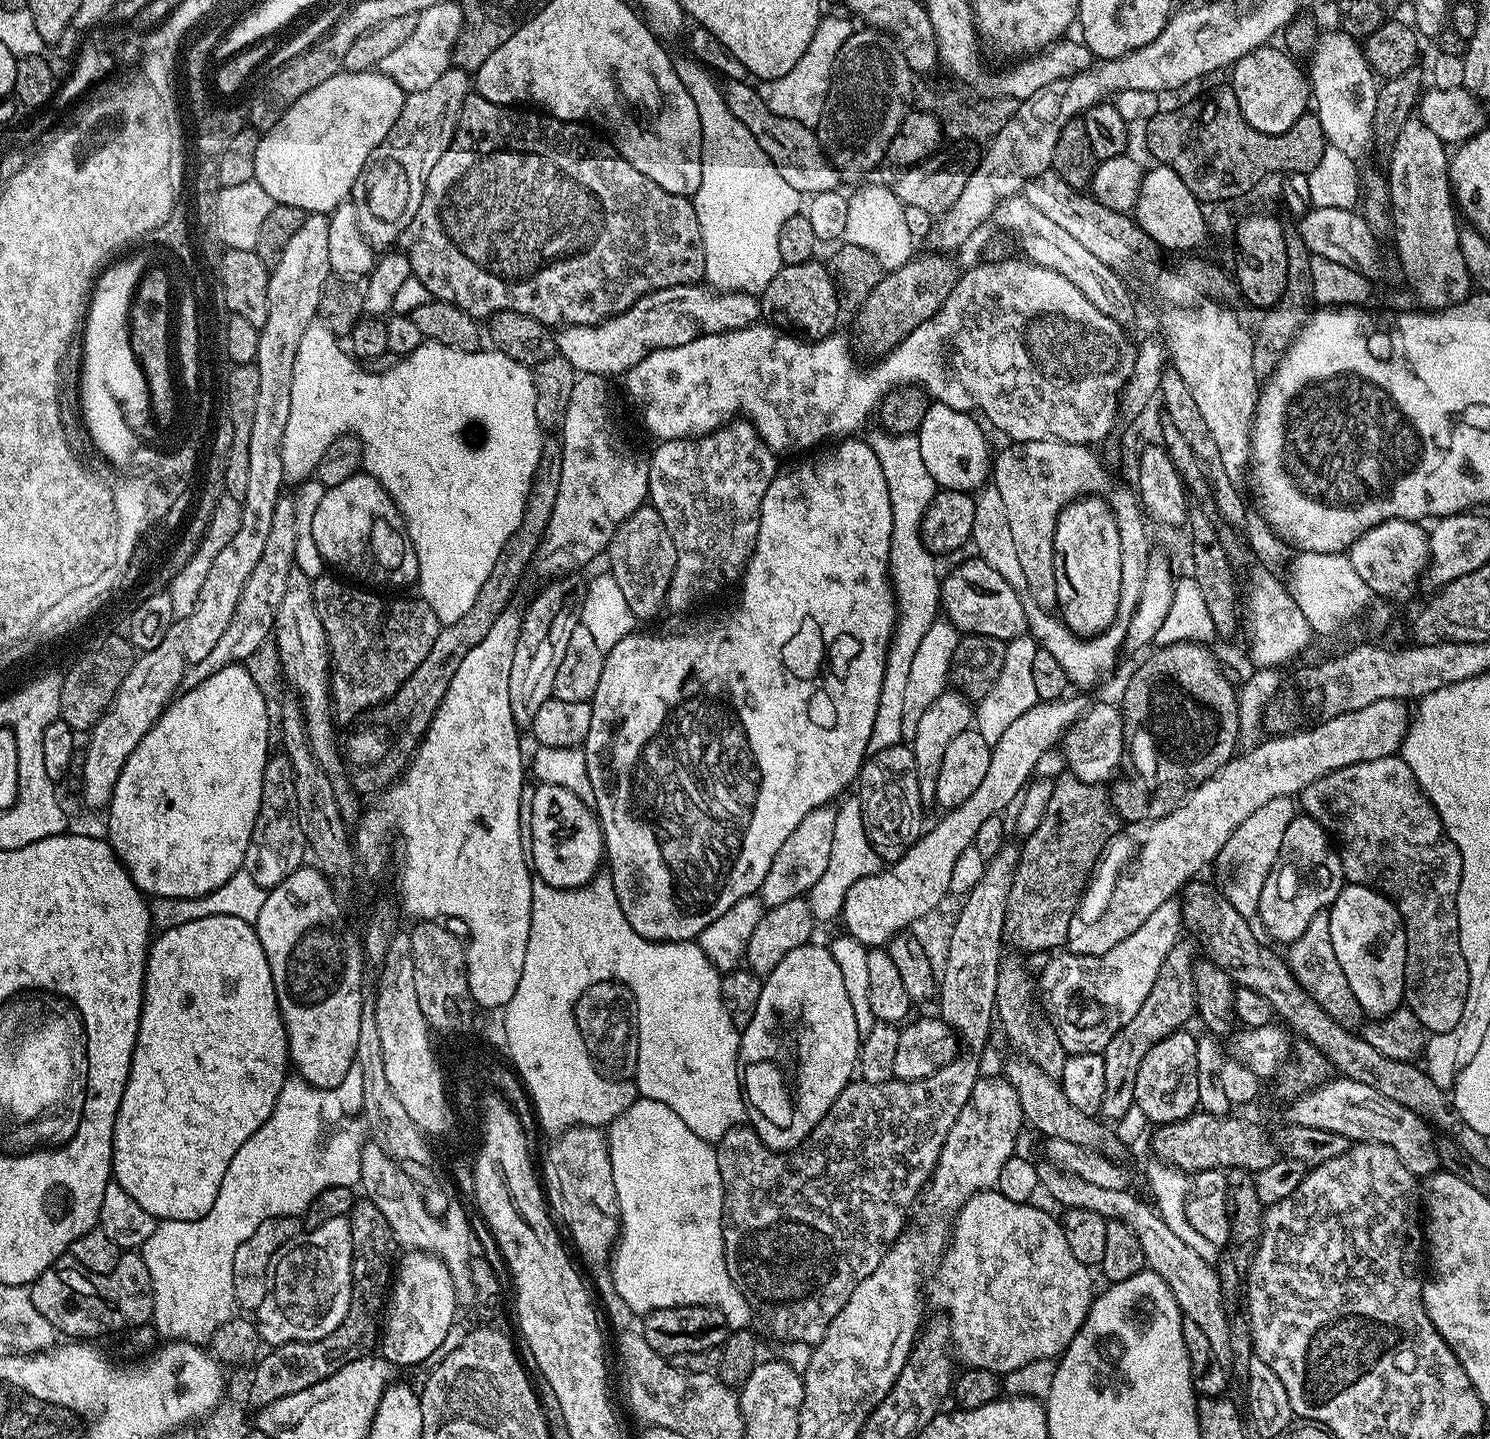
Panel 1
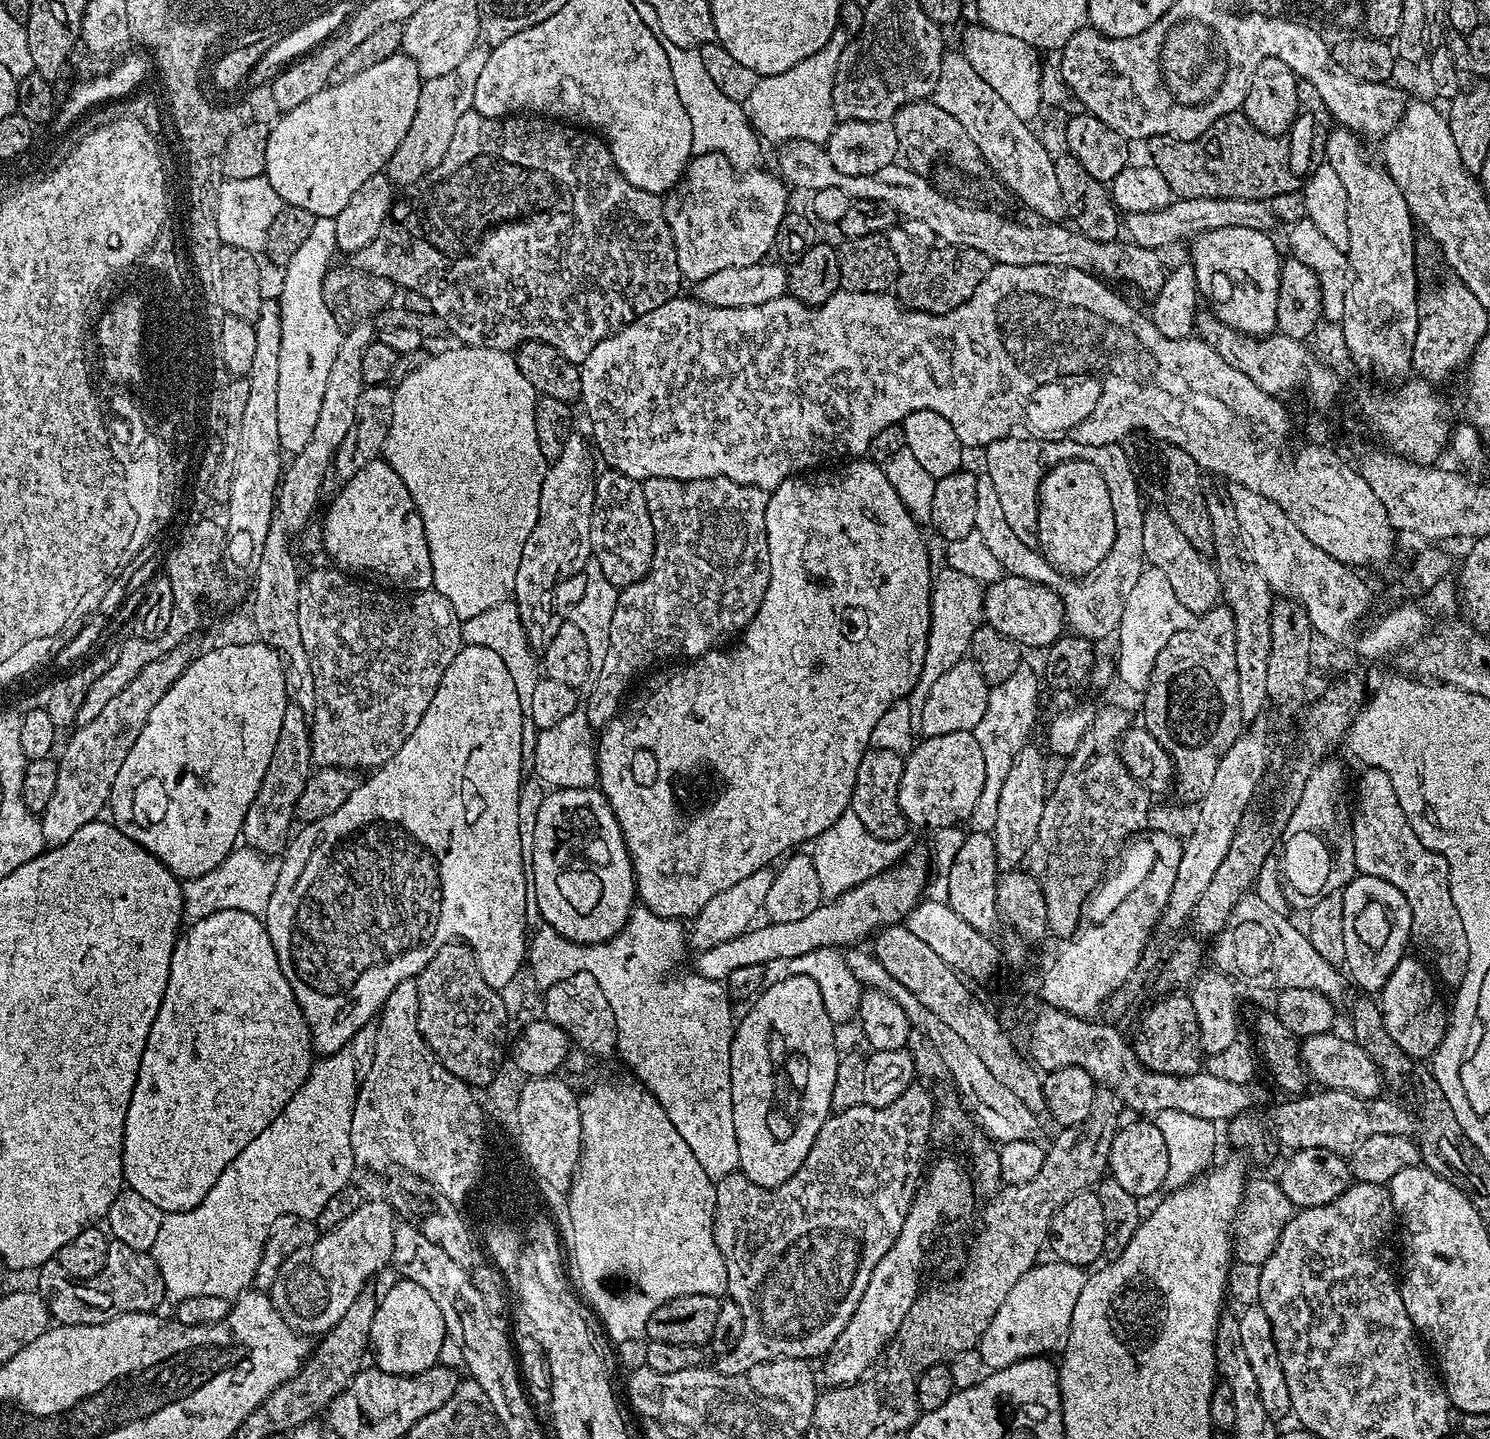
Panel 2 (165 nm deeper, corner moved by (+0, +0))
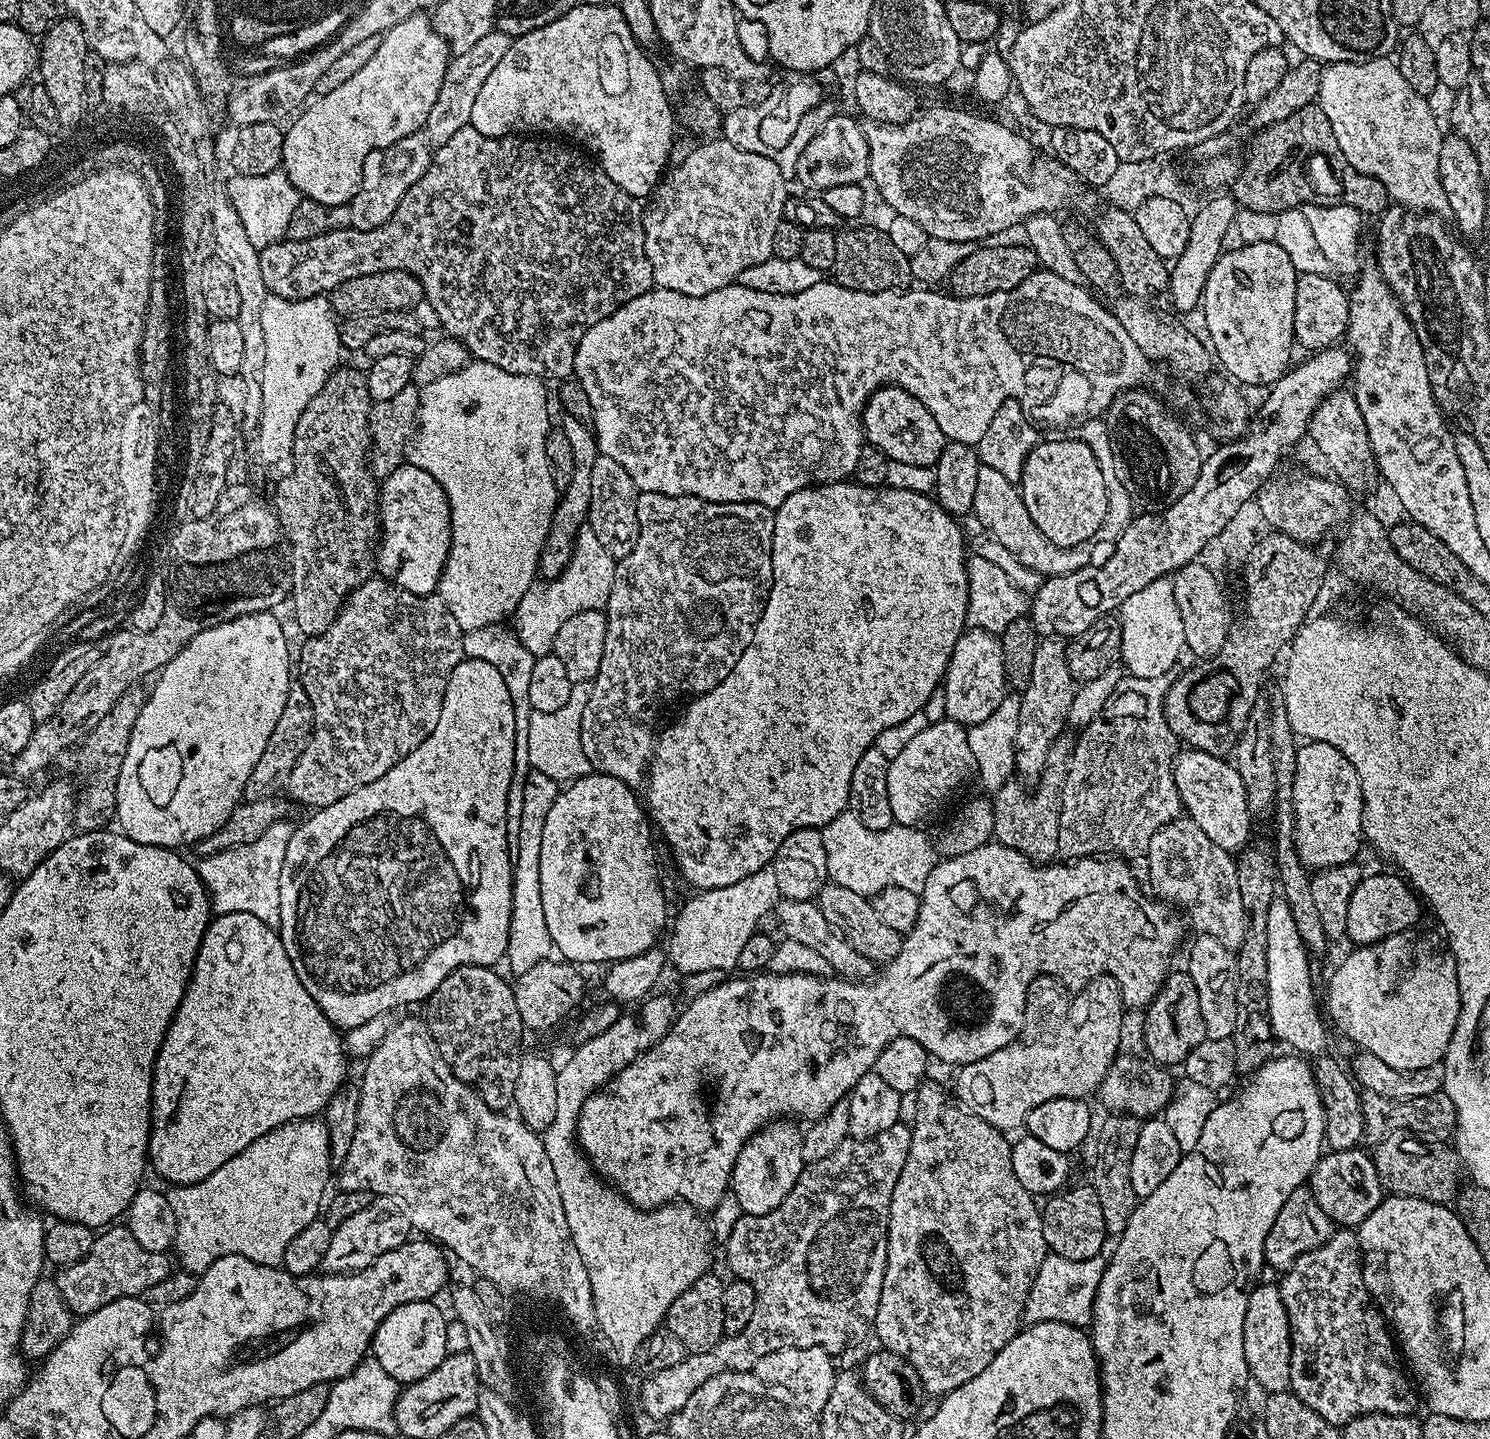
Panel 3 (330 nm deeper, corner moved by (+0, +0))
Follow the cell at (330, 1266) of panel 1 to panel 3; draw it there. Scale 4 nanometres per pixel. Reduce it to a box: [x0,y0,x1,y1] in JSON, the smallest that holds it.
[320,1198,410,1274]

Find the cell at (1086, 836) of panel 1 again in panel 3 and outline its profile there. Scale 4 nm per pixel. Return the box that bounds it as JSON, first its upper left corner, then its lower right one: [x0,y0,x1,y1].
[1058,675,1181,861]

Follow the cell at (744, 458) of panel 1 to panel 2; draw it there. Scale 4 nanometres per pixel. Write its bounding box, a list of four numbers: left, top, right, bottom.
[582,496,770,730]

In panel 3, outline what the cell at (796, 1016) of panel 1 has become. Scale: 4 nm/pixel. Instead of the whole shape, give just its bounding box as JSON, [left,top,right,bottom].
[730,1118,806,1216]

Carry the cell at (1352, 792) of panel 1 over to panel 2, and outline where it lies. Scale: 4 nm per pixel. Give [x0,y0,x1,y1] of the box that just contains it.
[1350,767,1468,981]

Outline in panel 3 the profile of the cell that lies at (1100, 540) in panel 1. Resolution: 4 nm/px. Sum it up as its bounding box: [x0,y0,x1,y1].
[1018,439,1110,548]

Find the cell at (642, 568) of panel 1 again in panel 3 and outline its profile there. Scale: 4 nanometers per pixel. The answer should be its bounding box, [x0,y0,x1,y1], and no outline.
[587,455,638,559]

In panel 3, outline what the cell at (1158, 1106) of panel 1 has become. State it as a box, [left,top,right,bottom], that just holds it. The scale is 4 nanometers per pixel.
[1145,970,1208,1065]

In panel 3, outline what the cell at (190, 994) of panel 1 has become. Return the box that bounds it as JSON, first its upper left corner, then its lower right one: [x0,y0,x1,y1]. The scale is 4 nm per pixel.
[148,914,349,1186]

